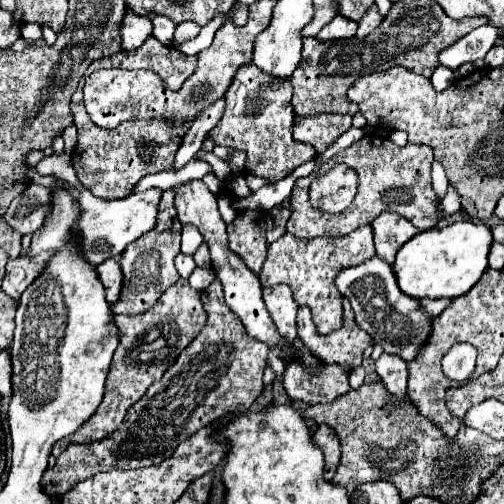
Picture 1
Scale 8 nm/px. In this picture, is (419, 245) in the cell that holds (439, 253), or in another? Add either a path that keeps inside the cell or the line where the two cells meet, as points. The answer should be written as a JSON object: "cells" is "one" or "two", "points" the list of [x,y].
{"cells":"one","points":[[429,248]]}

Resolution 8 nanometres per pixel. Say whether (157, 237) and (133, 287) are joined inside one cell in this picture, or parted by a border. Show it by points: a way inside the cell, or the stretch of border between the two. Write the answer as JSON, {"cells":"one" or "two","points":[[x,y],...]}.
{"cells":"one","points":[[145,263]]}

